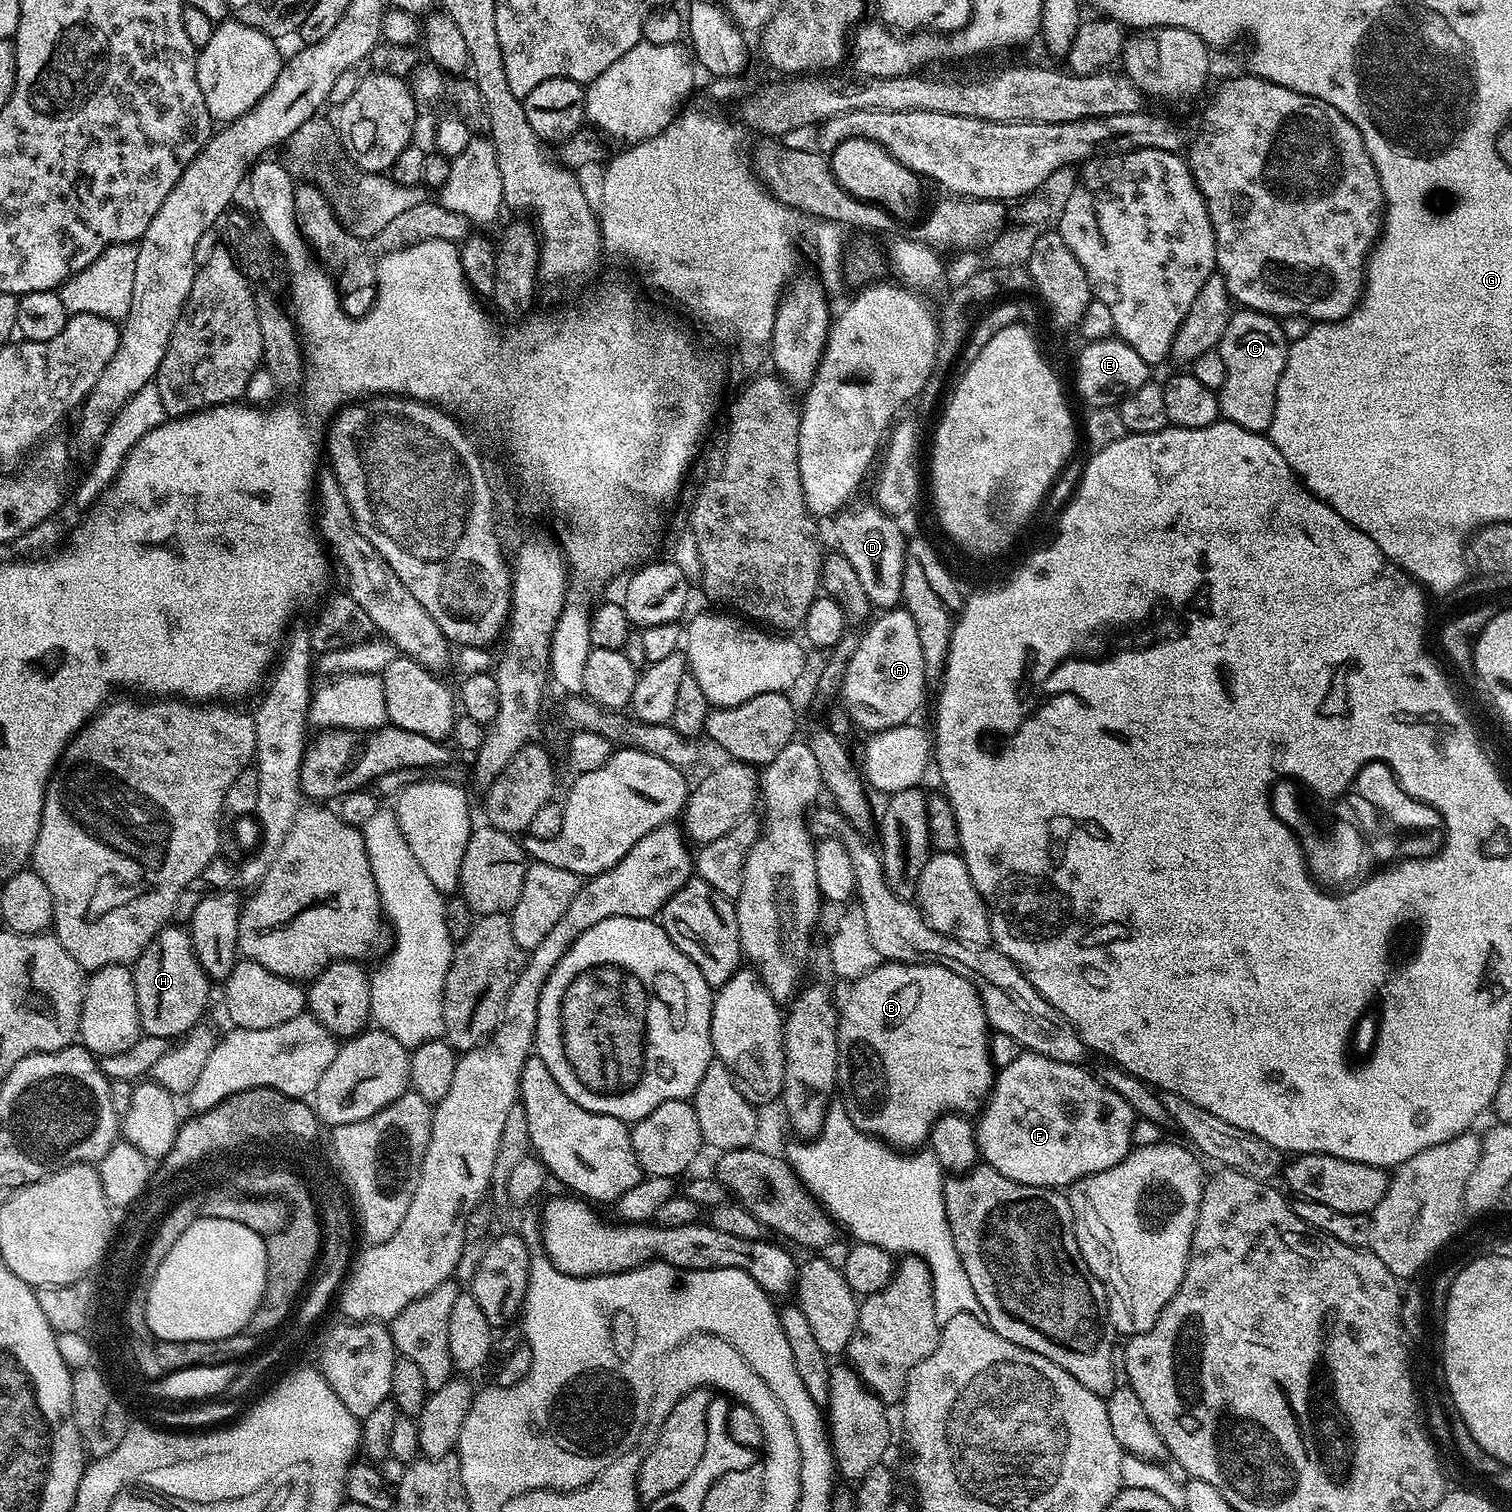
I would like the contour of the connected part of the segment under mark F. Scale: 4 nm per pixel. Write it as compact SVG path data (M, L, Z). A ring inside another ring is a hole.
M1021 1051L1010 1066L995 1073L992 1091L974 1120L976 1151L979 1159L998 1174L1026 1186L1064 1190L1075 1180L1110 1170L1131 1152L1132 1124L1137 1115L1119 1096L1080 1064L1067 1064L1046 1058L1037 1052Z

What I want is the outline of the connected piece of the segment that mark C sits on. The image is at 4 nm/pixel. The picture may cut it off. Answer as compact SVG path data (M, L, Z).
M1251 310L1233 311L1218 345L1226 366L1226 382L1222 382L1218 390L1223 419L1251 432L1267 433L1274 418L1278 382L1286 366L1288 346L1283 326L1277 317Z

